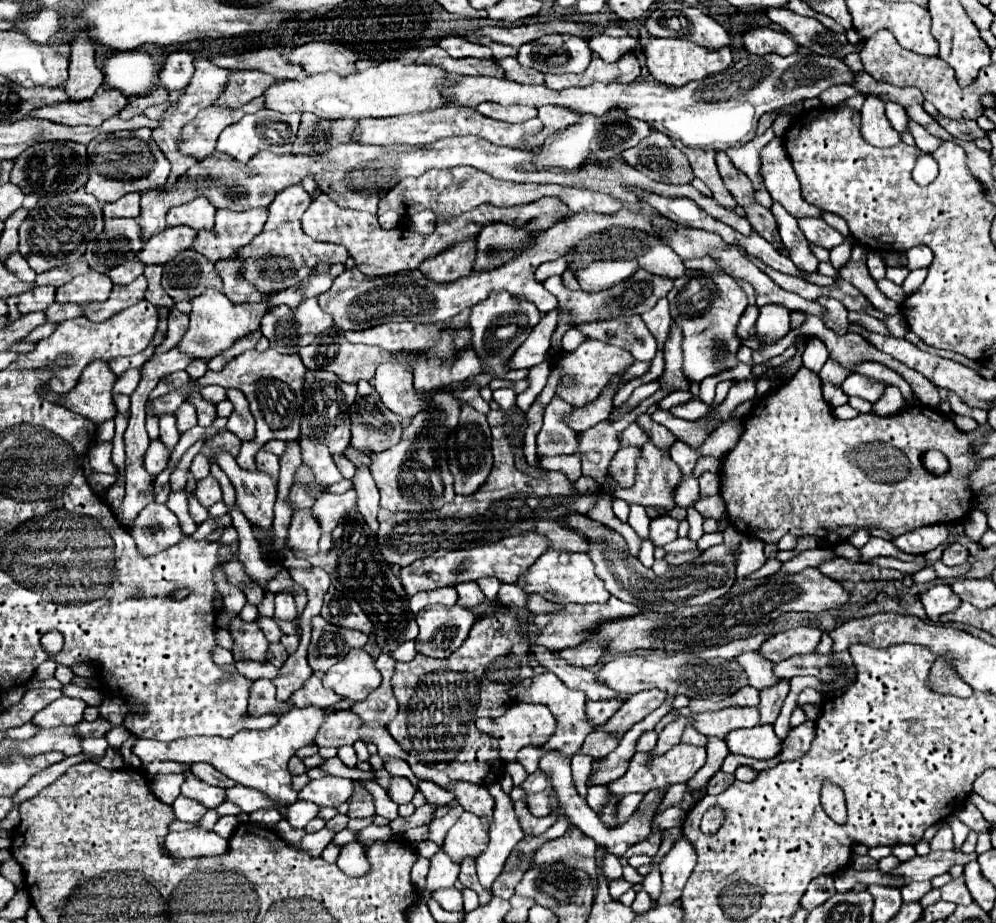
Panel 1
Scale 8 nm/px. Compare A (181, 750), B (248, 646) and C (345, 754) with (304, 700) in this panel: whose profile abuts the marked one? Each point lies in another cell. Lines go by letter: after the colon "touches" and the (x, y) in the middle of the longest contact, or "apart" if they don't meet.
A: touches (307, 706)
B: apart
C: apart

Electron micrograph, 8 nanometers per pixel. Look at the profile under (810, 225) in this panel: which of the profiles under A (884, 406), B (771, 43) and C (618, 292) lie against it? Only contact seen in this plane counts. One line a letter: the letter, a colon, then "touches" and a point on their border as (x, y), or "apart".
A: apart
B: apart
C: apart

